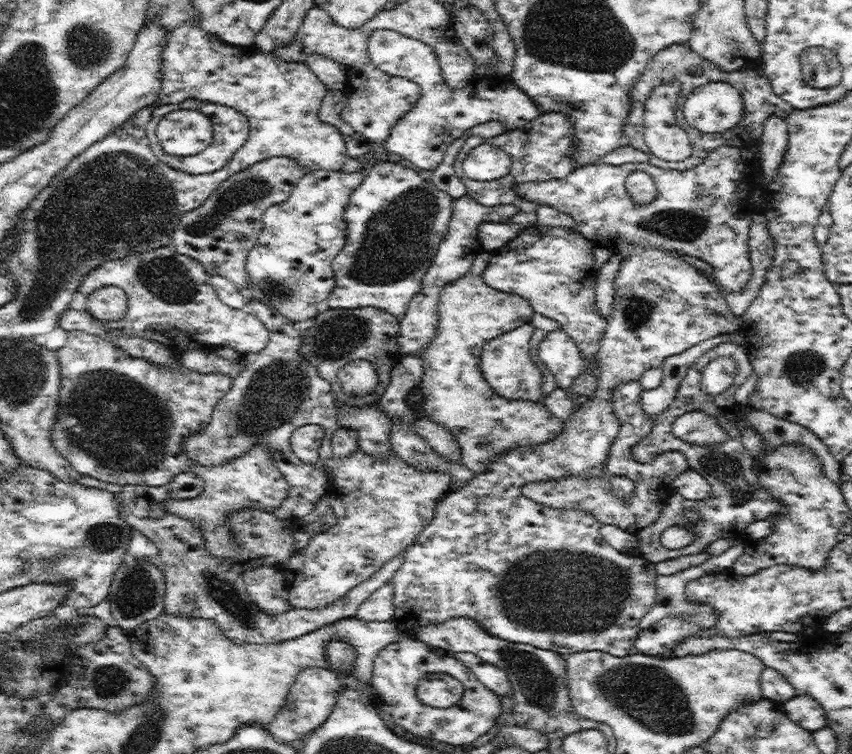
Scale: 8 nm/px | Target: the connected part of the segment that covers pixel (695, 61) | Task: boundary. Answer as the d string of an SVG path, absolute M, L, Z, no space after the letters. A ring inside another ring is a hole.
M671 44L669 48L663 48L661 52L657 52L657 54L649 60L649 64L645 66L643 74L639 76L639 80L631 86L631 90L629 90L629 100L631 100L631 102L629 102L629 116L627 116L627 120L625 120L623 128L621 128L621 136L629 140L629 146L631 146L631 148L637 148L637 150L649 154L647 158L649 158L649 164L651 164L651 166L663 168L663 170L677 170L677 172L687 172L687 170L695 168L697 164L703 164L703 160L707 158L707 154L709 154L713 148L721 148L721 146L743 148L743 144L747 144L747 142L761 140L763 122L765 122L769 116L777 116L777 118L785 120L787 114L793 110L785 100L781 100L781 98L773 92L773 88L771 88L771 84L769 84L769 80L767 80L767 76L763 74L761 68L759 68L759 70L725 72L725 70L721 70L717 64L713 64L711 60L707 60L707 58L699 56L697 52L693 52L687 44ZM671 80L679 80L681 86L683 86L681 92L679 92L679 96L677 96L675 122L677 122L677 126L689 136L689 142L691 142L691 148L693 148L693 150L689 152L689 156L687 156L685 160L679 160L679 162L661 160L661 158L649 154L649 148L643 144L643 106L645 106L645 100L651 96L653 88L657 88L659 84L667 84L667 82L671 82ZM709 82L731 84L731 86L735 86L735 88L741 92L745 114L743 114L739 126L733 126L731 130L723 130L723 132L717 132L717 134L699 134L699 132L695 132L695 130L685 122L681 108L683 108L687 96L691 96L695 88L699 88L699 86L703 86L703 84L709 84Z

